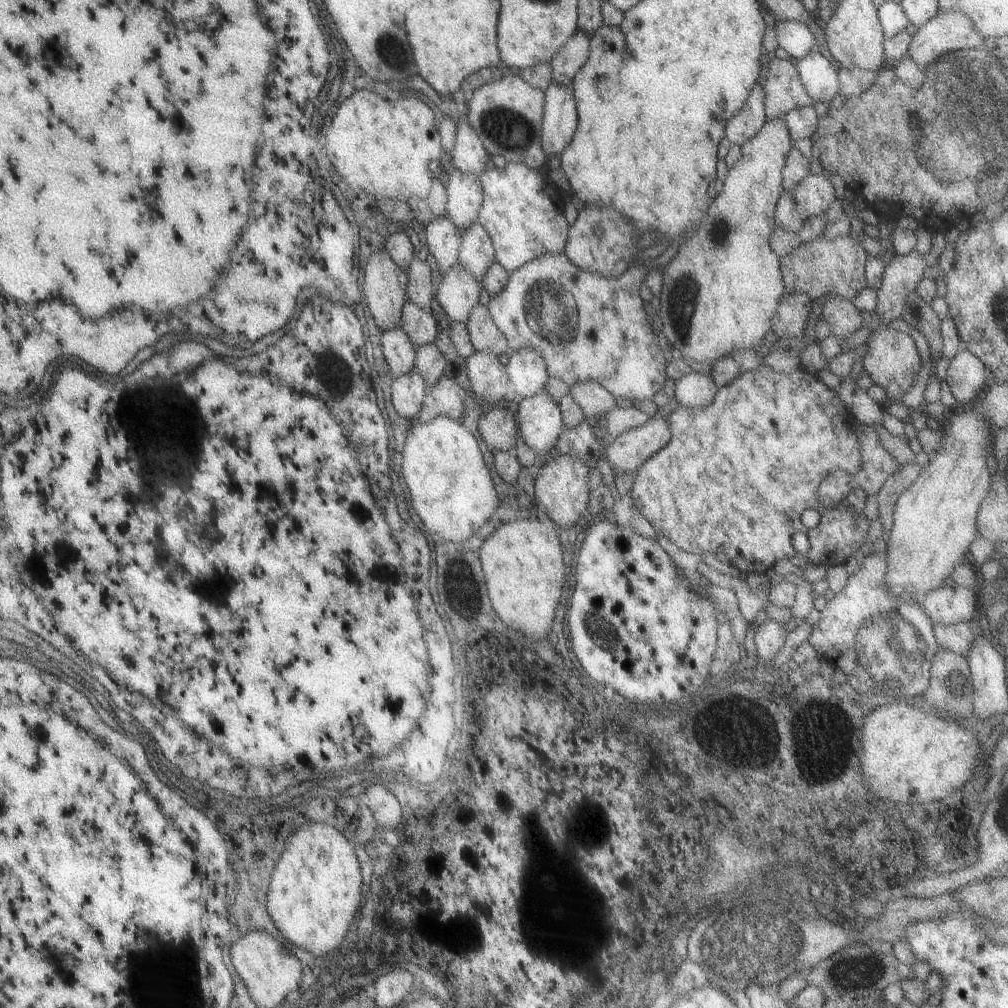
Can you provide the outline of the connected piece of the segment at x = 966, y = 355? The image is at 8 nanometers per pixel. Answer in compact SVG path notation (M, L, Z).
M960 346L955 356L949 359L944 375L944 384L949 388L957 407L977 398L983 390L985 366L969 350Z

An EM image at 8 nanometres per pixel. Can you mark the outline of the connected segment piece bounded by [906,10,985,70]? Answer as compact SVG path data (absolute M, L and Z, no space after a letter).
M937 10L935 16L916 29L911 43L909 44L906 56L909 59L912 59L913 62L915 62L915 65L921 68L921 70L946 51L975 49L981 47L985 40L979 32L976 32L972 21L965 14L955 10L941 12Z

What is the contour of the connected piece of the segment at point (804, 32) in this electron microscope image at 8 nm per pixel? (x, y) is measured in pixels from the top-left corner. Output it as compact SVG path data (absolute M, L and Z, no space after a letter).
M775 18L773 29L777 47L783 49L790 57L799 60L813 49L813 36L803 24Z

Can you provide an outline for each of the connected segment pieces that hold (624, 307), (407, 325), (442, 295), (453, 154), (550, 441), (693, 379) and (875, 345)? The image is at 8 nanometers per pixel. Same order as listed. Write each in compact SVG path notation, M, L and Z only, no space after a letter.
M564 250L557 254L541 254L510 273L505 288L490 297L487 312L497 330L505 336L507 351L535 348L541 354L547 378L559 379L566 386L593 380L614 399L651 399L663 387L666 351L660 337L652 334L649 328L648 308L639 296L639 285L645 275L646 270L640 265L625 269L617 278L605 278L571 264Z
M409 300L405 301L403 310L401 310L399 327L415 348L431 344L436 337L437 328L433 315L417 308Z
M457 261L441 276L435 300L450 322L465 323L471 308L478 303L479 290L481 285Z
M462 106L459 109L460 115L456 124L455 142L448 158L455 170L471 172L471 174L479 176L485 170L485 162L490 157L483 148L481 140L477 138L475 130L469 126Z
M545 387L519 402L517 426L523 443L538 456L555 448L563 423L557 402L547 394Z
M691 371L674 381L673 400L685 408L701 408L711 403L717 390L710 374Z
M881 327L870 334L866 344L867 353L861 359L863 361L863 371L869 375L873 385L885 389L887 401L901 399L902 395L909 391L908 388L913 384L913 378L920 368L915 342L905 332Z

